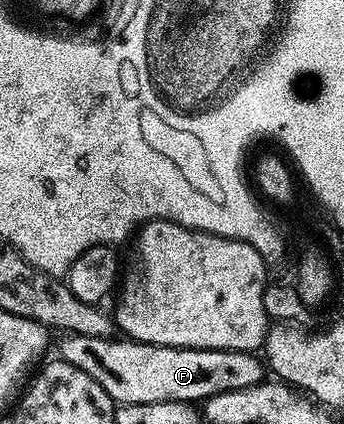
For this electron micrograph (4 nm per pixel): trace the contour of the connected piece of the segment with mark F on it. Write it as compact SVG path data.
M67 334L59 342L58 357L62 361L81 368L116 404L161 404L162 402L202 403L214 394L227 393L229 390L245 389L264 381L265 366L262 361L255 359L256 355L242 350L189 350L182 346L151 346L148 342L122 340L115 342L111 338L90 338L80 334Z

